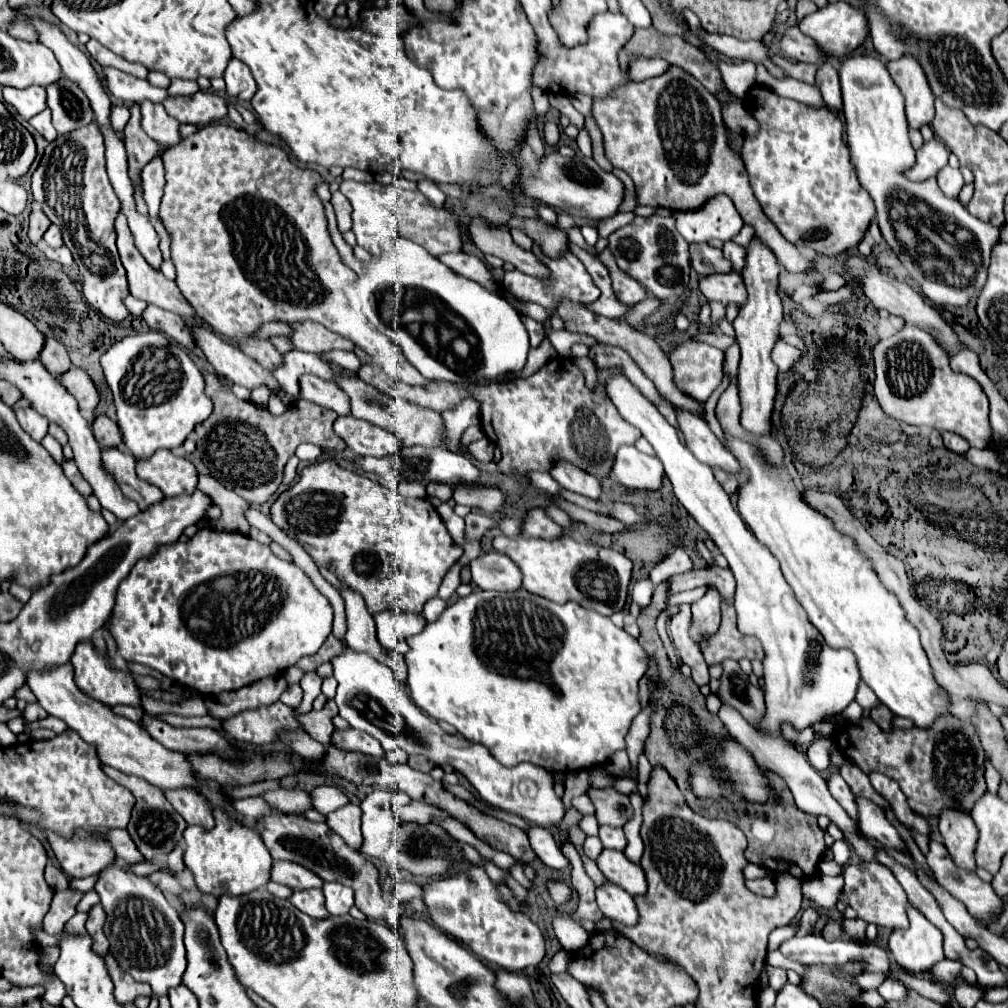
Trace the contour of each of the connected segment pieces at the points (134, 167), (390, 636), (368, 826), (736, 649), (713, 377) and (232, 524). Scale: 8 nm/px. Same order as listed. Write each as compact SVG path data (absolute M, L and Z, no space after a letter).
M131 108L131 118L123 130L125 134L125 148L127 148L127 156L129 156L129 176L133 180L133 184L139 178L139 172L143 170L143 166L157 154L159 146L155 144L155 140L151 140L143 128L141 128L141 113L139 108Z
M383 610L375 616L375 624L377 624L377 640L381 642L381 646L405 654L409 650L407 636L417 634L427 624L427 620L421 614L413 612L397 614L393 610Z
M377 788L367 798L361 802L363 810L363 844L361 844L361 854L377 858L381 850L387 846L387 834L389 834L389 822L393 820L393 810L391 810L391 790Z
M723 602L721 604L721 626L715 634L705 636L701 640L701 652L705 656L705 662L719 664L725 658L733 660L763 660L763 648L755 636L745 636L737 628L737 618L735 618L735 608L733 604Z
M685 340L673 354L669 354L673 364L675 384L699 402L707 402L715 388L723 380L723 352L709 344Z
M209 474L199 475L197 488L203 494L207 494L213 500L213 504L217 504L221 508L221 512L223 512L221 518L225 520L229 532L241 532L241 534L249 532L249 524L243 518L243 510L247 510L249 504L241 496L237 496L235 492L223 488L223 484L219 484Z

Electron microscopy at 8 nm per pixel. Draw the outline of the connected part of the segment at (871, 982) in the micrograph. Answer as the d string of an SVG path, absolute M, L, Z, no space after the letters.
M865 972L865 974L861 974L857 978L849 978L849 980L857 982L861 986L861 990L871 990L871 988L877 988L885 980L885 976L887 976L887 972L879 972L879 974L877 972Z

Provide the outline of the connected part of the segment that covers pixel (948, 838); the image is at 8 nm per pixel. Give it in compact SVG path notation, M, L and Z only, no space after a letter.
M943 808L939 814L939 832L955 864L967 870L975 870L973 850L977 844L977 828L971 820L971 814L959 812L959 808Z

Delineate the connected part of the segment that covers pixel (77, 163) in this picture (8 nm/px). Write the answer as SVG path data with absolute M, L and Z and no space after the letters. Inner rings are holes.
M95 122L71 134L57 136L45 148L45 154L37 170L33 172L31 194L41 204L49 220L61 226L63 242L71 248L71 254L83 278L85 300L91 304L91 308L95 308L109 320L123 322L125 318L131 316L131 312L123 304L123 298L129 296L129 288L127 274L115 246L115 228L113 228L115 216L119 214L119 198L115 196L111 182L107 178L103 152L105 152L103 136ZM71 210L77 210L85 220L81 222L81 226L77 226L79 222L75 220L75 228L71 228Z

